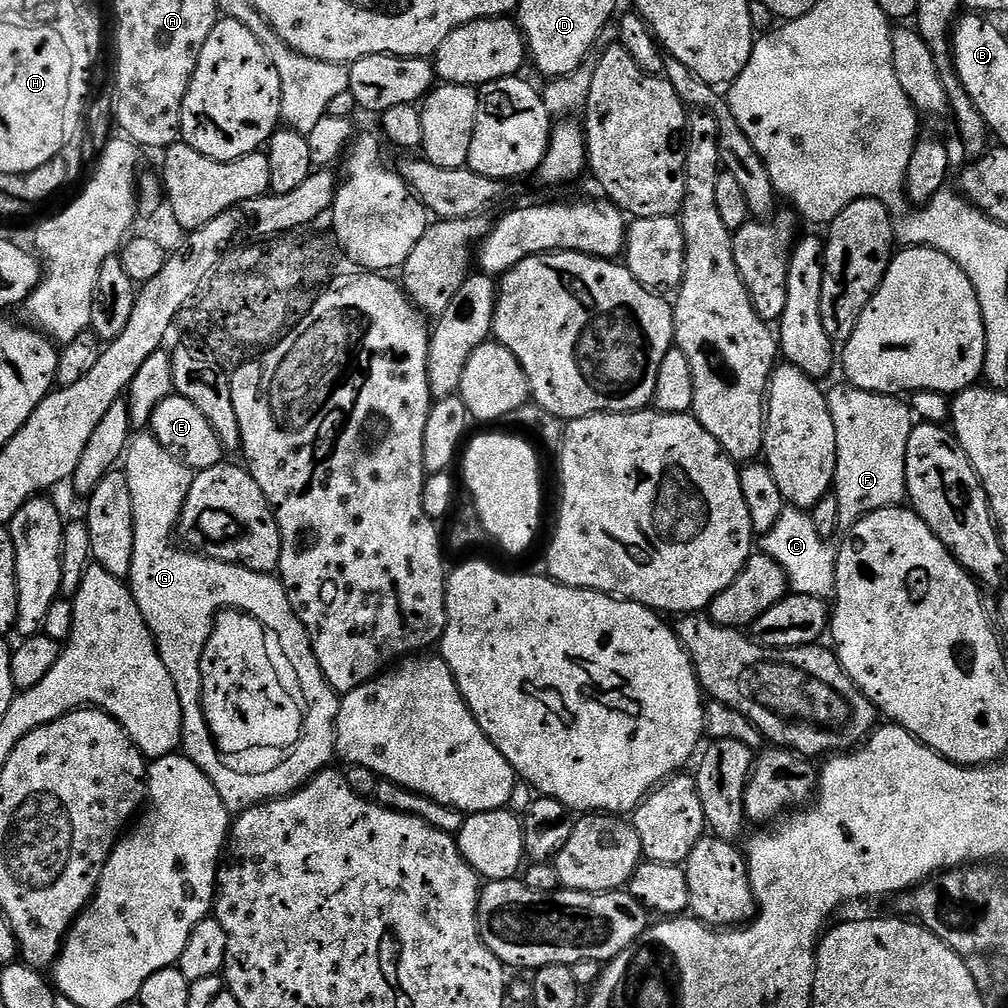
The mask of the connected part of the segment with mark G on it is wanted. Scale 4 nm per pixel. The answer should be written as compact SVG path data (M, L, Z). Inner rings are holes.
M141 431L128 441L122 471L126 474L126 482L130 482L130 498L136 504L134 560L130 566L128 580L134 602L138 602L138 610L146 626L152 631L152 637L156 639L162 662L166 662L166 670L170 670L170 678L174 678L174 686L182 702L183 755L191 758L202 770L202 774L206 774L210 782L214 782L214 790L218 790L222 802L232 814L244 812L266 800L297 792L333 763L336 756L336 715L341 697L326 682L318 666L318 658L314 658L312 653L308 632L290 606L284 583L279 575L270 572L255 572L240 564L212 560L195 550L185 550L183 547L172 548L172 536L174 540L194 473L182 461L174 458L171 452L165 450L151 431ZM224 602L248 608L280 634L282 644L288 646L290 660L300 672L304 692L310 704L306 740L288 750L262 750L264 756L284 752L284 764L280 764L280 768L274 768L272 772L264 768L266 776L240 776L226 770L228 762L224 760L228 756L222 756L214 750L198 710L198 654L202 652L202 642L210 628L210 614Z

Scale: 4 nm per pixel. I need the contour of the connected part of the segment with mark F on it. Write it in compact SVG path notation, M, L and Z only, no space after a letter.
M847 382L829 387L826 398L835 434L834 494L839 498L840 528L849 532L862 517L905 501L906 448L916 420L901 397L863 391Z

